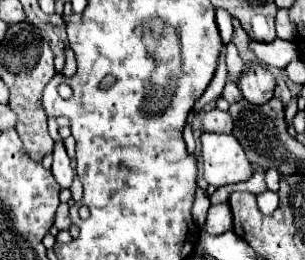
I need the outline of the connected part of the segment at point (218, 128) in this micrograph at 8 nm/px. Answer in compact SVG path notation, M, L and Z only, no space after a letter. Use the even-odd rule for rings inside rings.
M211 109L211 111L205 111L203 113L201 125L203 125L203 131L205 133L231 133L233 119L225 111Z

